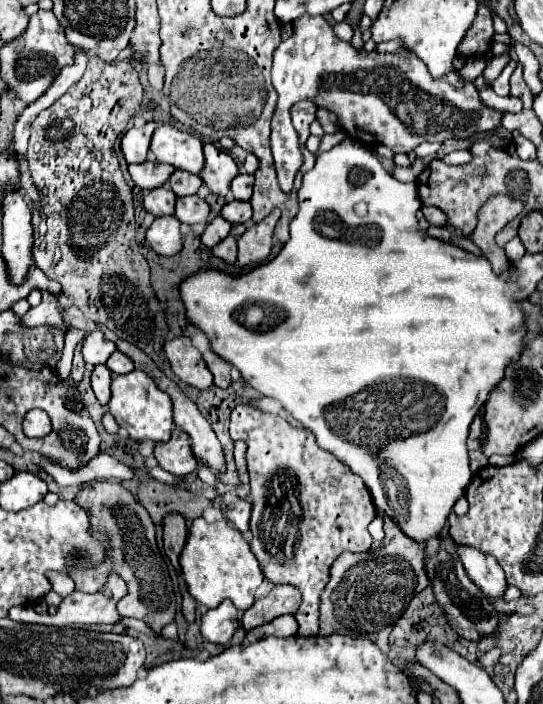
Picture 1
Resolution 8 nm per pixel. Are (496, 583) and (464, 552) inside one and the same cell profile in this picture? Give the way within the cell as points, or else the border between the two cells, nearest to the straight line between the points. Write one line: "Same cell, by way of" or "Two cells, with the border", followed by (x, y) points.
Same cell, by way of (487, 584)

